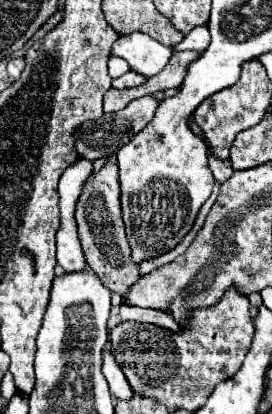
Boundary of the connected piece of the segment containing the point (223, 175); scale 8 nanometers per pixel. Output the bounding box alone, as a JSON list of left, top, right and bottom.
[208,152,234,182]

